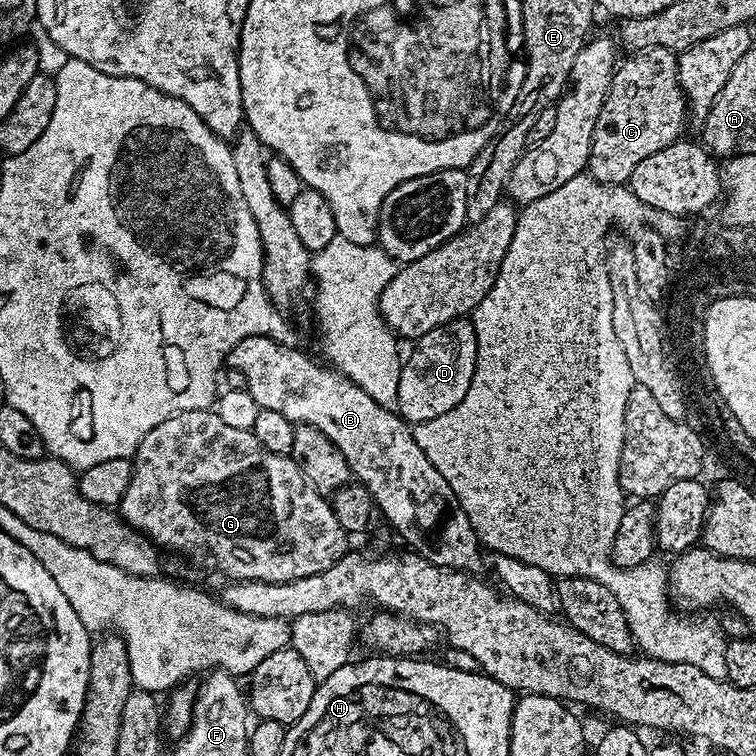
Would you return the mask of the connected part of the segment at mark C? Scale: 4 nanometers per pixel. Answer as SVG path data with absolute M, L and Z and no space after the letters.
M647 48L633 52L627 58L629 60L625 64L623 61L613 72L606 102L602 102L598 122L594 122L587 171L600 184L627 185L630 174L634 174L634 166L638 166L642 158L650 158L650 154L681 139L684 120L686 124L686 101L684 91L680 89L677 53L665 48Z

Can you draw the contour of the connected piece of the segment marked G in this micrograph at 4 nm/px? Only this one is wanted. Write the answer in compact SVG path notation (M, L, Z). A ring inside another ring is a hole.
M203 408L202 410L179 412L166 418L166 422L158 422L158 426L154 426L154 430L150 430L150 434L146 434L146 438L142 438L142 442L136 448L135 456L131 457L131 462L130 486L126 486L126 494L118 505L122 519L131 528L148 537L157 548L165 553L177 552L178 555L185 556L190 563L197 564L198 567L205 568L208 572L221 572L222 575L228 576L224 578L229 581L257 580L258 582L281 584L298 578L306 578L310 574L318 574L322 570L334 566L334 562L338 562L349 551L349 537L339 525L331 503L308 483L308 479L304 477L302 470L298 470L298 466L292 461L291 456L270 454L270 450L266 450L266 446L262 446L262 442L258 442L258 438L254 438L252 432L237 430L234 426L222 422L222 418L218 418L215 410Z

